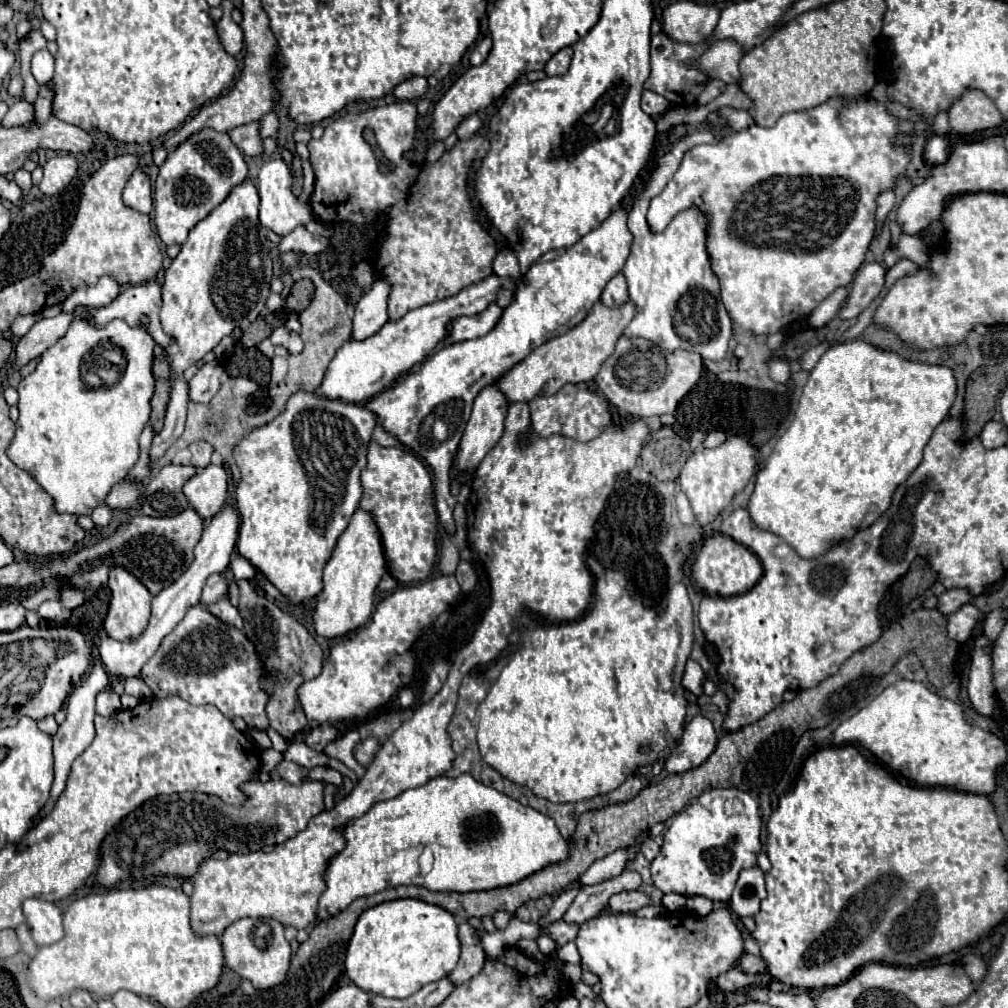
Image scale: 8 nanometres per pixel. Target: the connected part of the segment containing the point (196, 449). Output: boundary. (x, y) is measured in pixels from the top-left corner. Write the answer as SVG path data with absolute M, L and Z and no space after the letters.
M195 441L189 445L189 451L193 453L191 457L191 465L197 467L197 469L203 469L211 463L211 453L213 453L213 447L207 443L207 441Z

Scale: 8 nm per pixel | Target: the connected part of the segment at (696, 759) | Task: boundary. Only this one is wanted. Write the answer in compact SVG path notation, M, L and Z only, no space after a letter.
M695 717L685 725L683 739L671 751L671 755L665 761L665 769L671 773L685 773L693 767L703 765L709 755L717 747L717 733L713 729L713 723L707 717Z

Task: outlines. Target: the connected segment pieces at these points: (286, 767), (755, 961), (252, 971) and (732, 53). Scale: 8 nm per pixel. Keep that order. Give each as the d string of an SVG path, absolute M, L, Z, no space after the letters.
M281 761L279 763L279 777L283 777L289 783L301 783L303 777L307 777L307 773L303 771L303 767L299 767L297 763L289 763L289 761Z
M745 953L743 959L739 961L739 965L743 967L745 973L765 973L767 971L767 963L761 955L749 955Z
M243 917L229 925L221 935L221 947L225 965L231 967L239 977L249 979L255 989L267 989L279 985L289 969L291 947L283 935L283 925L275 919L255 919Z
M717 41L697 59L697 65L715 79L725 83L741 83L737 65L743 55L745 51L735 41Z

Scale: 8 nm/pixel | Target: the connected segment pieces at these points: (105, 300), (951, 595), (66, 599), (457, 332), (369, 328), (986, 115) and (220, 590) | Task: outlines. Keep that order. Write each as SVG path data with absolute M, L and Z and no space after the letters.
M103 275L95 287L79 287L71 297L67 297L63 313L71 313L77 305L107 307L117 295L119 295L119 283L111 275Z
M949 589L949 591L945 591L943 595L939 595L939 605L937 605L937 609L939 609L941 613L949 615L949 613L955 613L957 609L961 609L963 605L971 603L973 599L975 599L975 597L973 597L967 589Z
M61 583L61 603L69 609L75 609L77 605L81 605L85 601L85 593L83 591L75 591L71 587L67 587L67 583Z
M491 303L483 313L475 317L459 317L453 321L453 331L447 339L451 343L463 341L463 339L477 339L479 335L485 335L487 331L491 331L491 327L495 327L501 313L503 309L497 303Z
M377 277L373 285L363 293L359 303L355 305L353 317L353 339L365 339L383 327L389 321L387 315L387 299L391 293L391 283L383 277Z
M967 89L949 107L949 125L957 135L999 127L1003 117L995 103L979 89Z
M211 575L203 587L201 593L201 603L209 605L219 599L219 595L227 595L227 579L223 575Z

